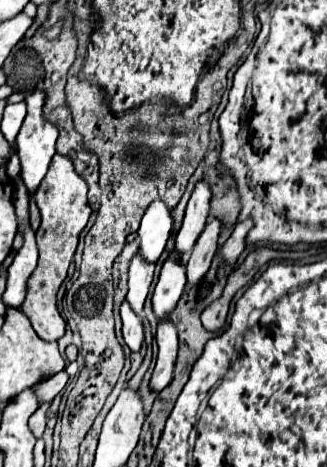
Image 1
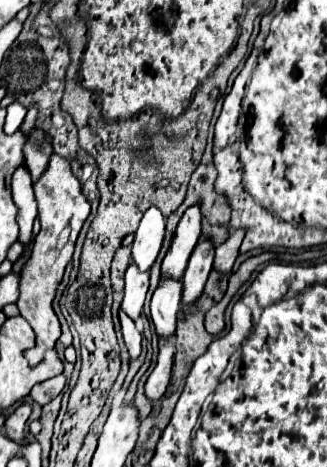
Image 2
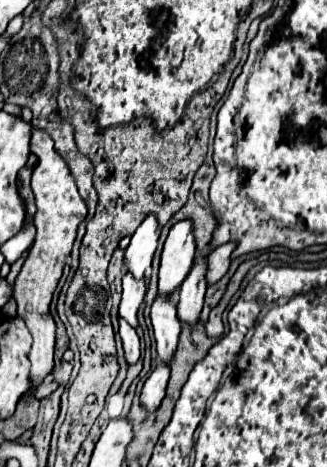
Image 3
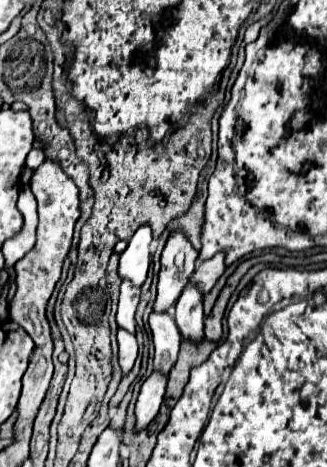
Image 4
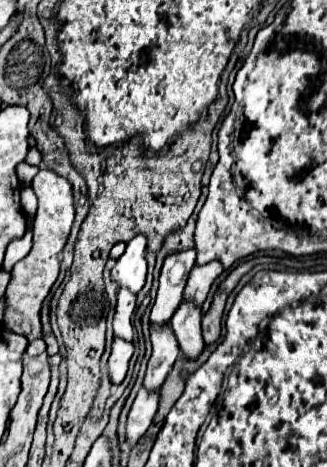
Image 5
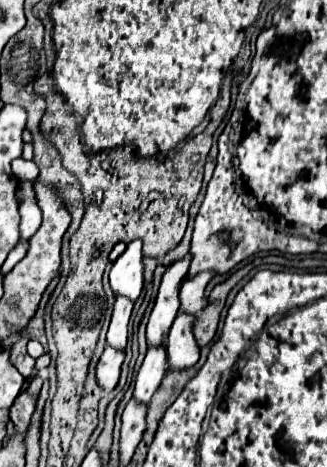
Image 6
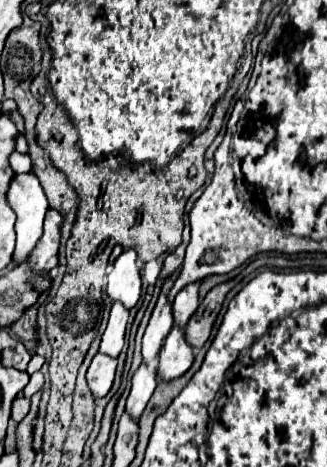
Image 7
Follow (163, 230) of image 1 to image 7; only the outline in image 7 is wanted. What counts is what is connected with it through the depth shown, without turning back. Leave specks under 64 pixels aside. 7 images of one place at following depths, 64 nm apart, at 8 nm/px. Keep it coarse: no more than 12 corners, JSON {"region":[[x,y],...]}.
{"region":[[122,252],[106,276],[106,294],[124,308],[140,298],[136,252]]}

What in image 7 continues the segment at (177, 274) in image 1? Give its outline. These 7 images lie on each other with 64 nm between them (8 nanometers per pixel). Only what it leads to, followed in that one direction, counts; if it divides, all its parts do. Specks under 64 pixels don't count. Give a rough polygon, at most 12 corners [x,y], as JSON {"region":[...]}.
{"region":[[142,364],[132,376],[126,412],[142,416],[156,388],[156,366]]}

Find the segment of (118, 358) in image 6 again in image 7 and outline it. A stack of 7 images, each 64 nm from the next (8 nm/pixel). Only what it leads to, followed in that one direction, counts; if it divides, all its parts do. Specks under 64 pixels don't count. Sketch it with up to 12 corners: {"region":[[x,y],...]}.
{"region":[[92,358],[86,382],[92,396],[104,398],[114,382],[116,360]]}

